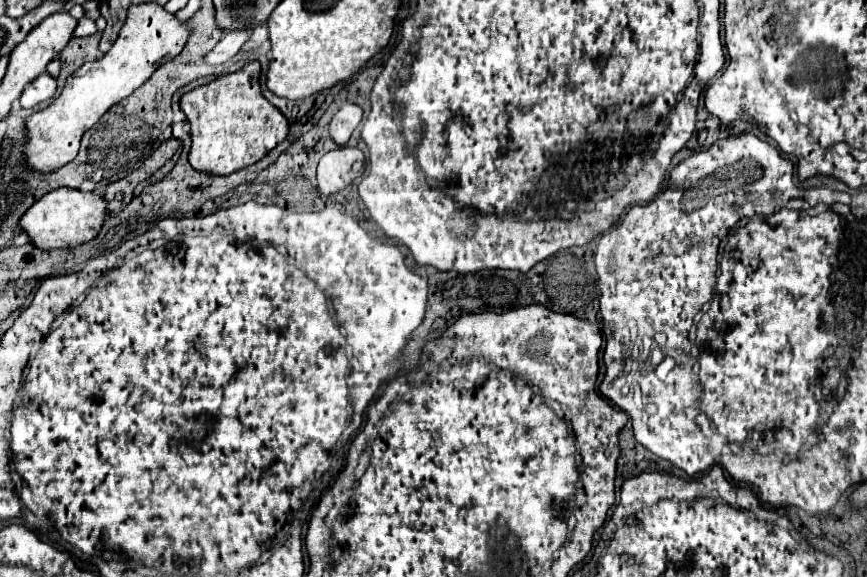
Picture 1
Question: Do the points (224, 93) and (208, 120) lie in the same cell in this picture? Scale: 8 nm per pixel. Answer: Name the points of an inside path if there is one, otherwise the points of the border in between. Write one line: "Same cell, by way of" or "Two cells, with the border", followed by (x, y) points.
Same cell, by way of (212, 115)

